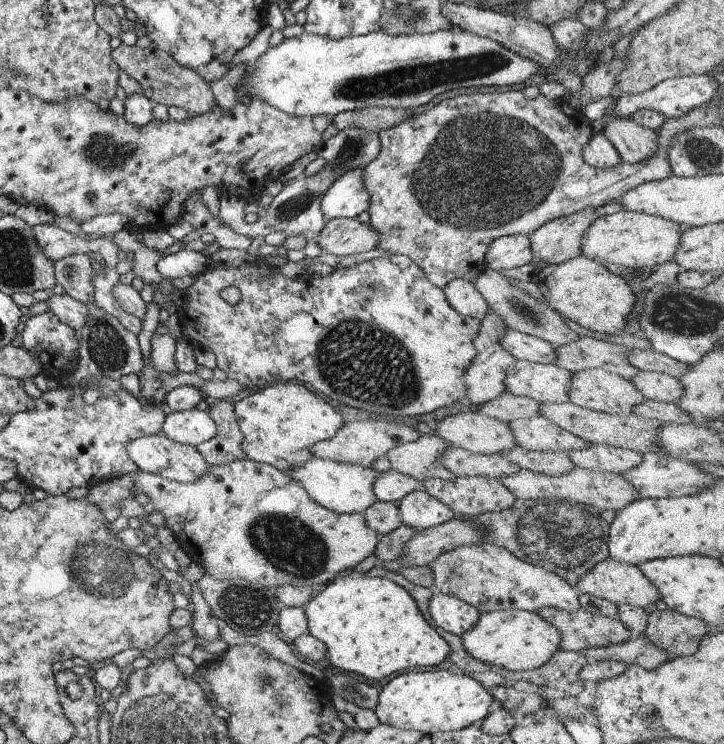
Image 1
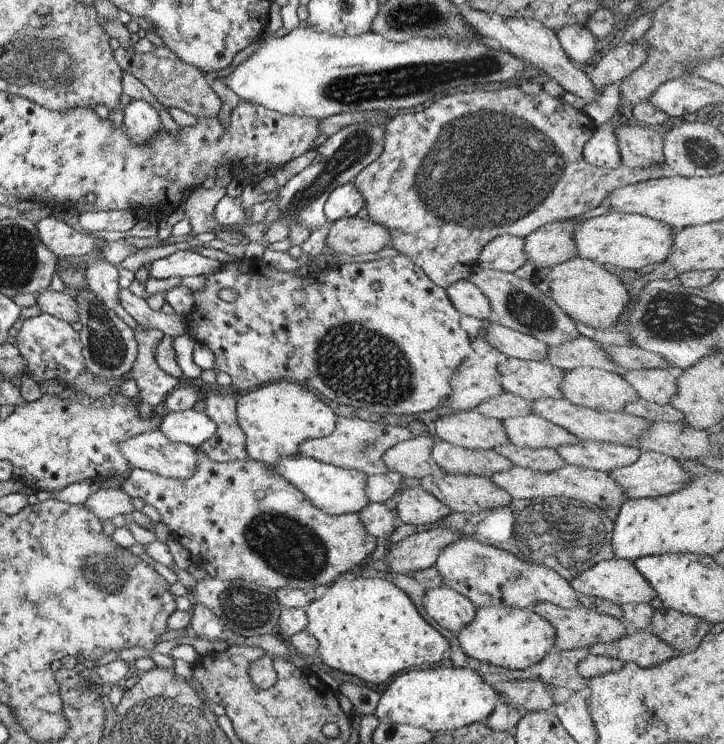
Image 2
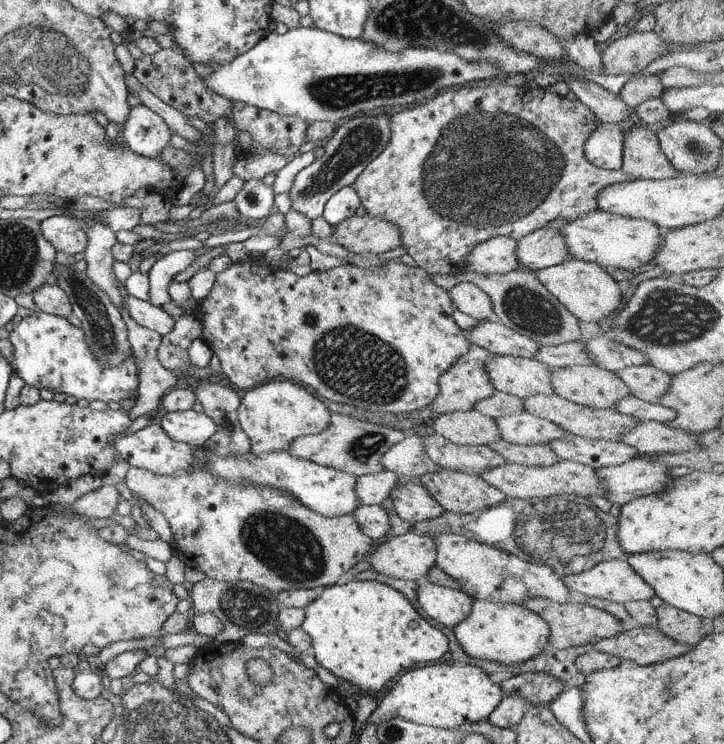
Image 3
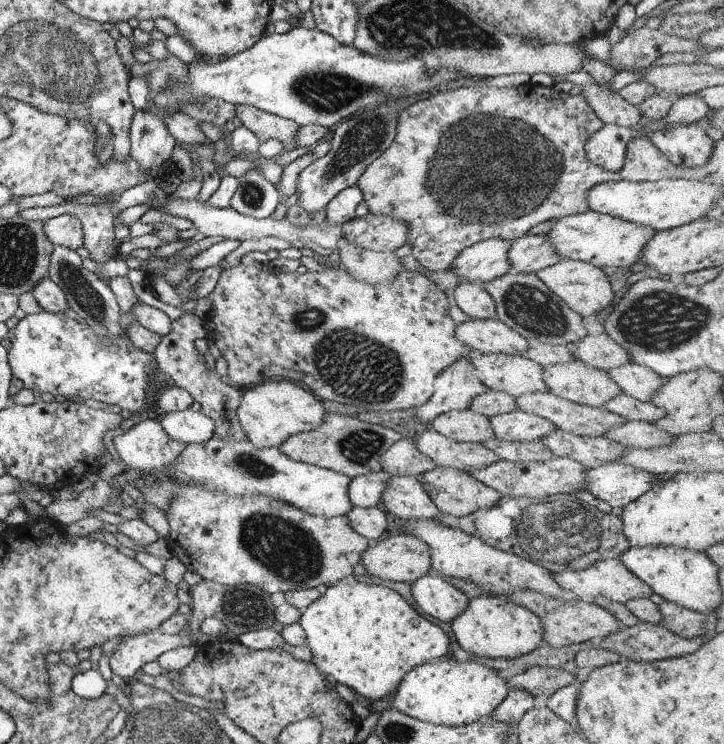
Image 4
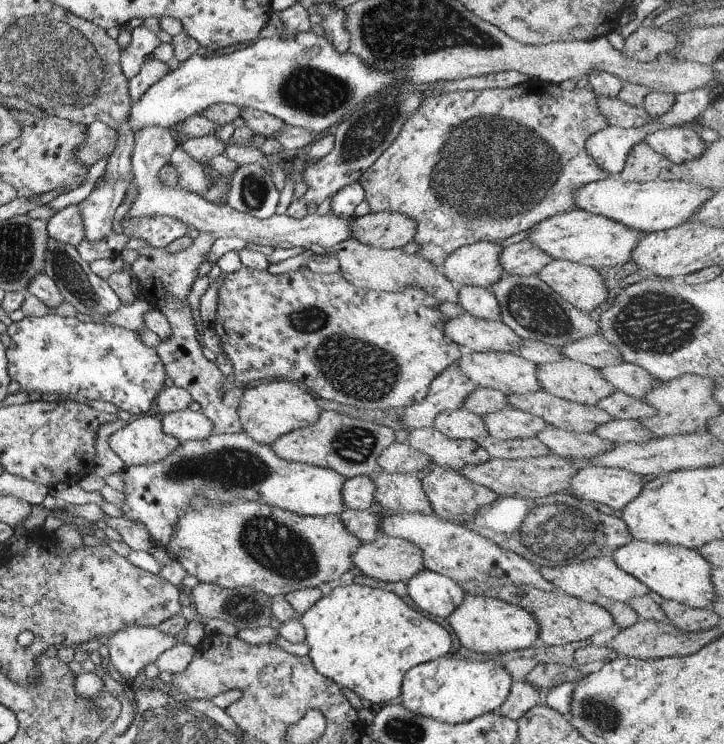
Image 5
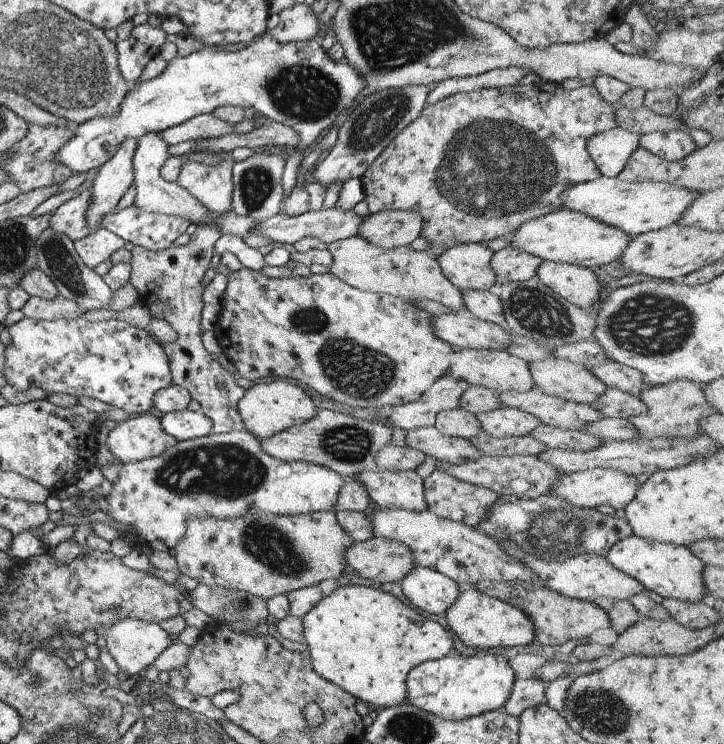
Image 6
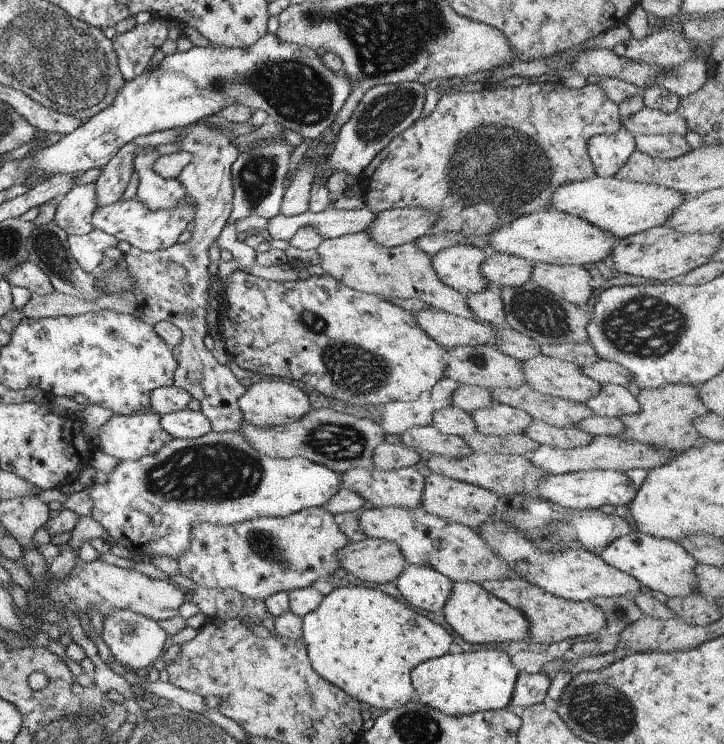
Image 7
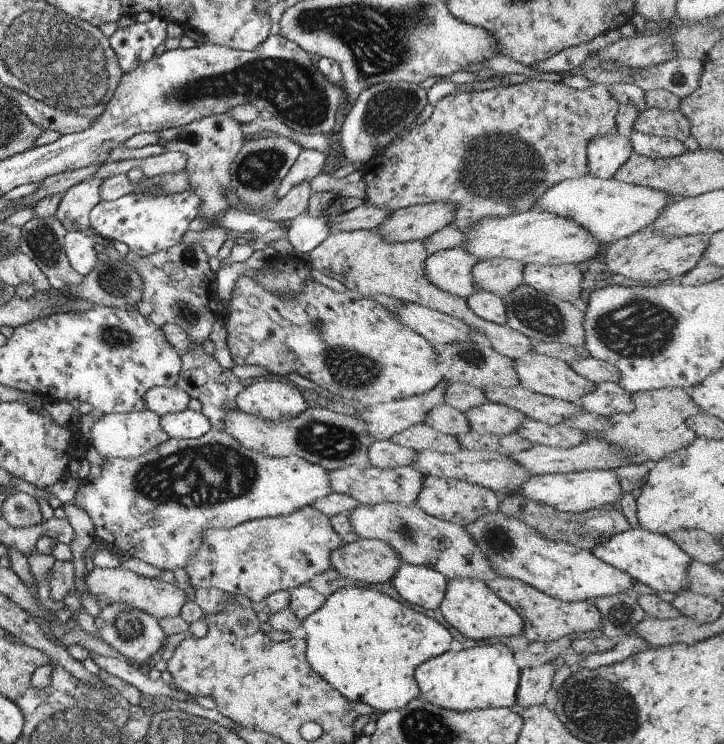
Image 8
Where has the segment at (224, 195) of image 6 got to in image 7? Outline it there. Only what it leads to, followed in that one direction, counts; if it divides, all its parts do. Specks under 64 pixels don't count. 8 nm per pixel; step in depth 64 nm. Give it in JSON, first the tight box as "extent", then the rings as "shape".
{"extent":[125,123,247,433],"shape":[[[197,123],[187,129],[182,140],[178,141],[177,139],[175,142],[179,144],[182,151],[193,154],[192,161],[183,168],[177,177],[177,180],[187,190],[188,196],[194,201],[196,208],[192,238],[188,242],[176,243],[159,251],[146,252],[132,247],[125,254],[125,260],[130,276],[135,280],[132,290],[134,307],[140,309],[142,318],[152,324],[168,321],[182,331],[180,344],[171,349],[177,362],[174,371],[174,385],[184,388],[189,392],[190,398],[196,398],[200,402],[200,412],[211,422],[212,431],[223,433],[238,431],[241,428],[243,414],[239,409],[238,399],[246,392],[247,388],[240,384],[230,368],[219,364],[212,355],[212,351],[204,345],[204,337],[209,334],[209,330],[206,328],[206,309],[208,307],[208,290],[212,282],[212,276],[208,273],[208,265],[211,263],[209,248],[220,236],[225,222],[229,221],[234,198],[231,168],[242,149],[235,144],[236,137],[233,135],[222,134],[218,130],[208,128],[208,124]]]}

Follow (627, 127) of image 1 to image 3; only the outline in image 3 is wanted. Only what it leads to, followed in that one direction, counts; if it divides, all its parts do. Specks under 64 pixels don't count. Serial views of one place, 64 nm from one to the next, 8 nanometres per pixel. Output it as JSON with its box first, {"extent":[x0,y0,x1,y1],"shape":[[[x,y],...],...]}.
{"extent":[622,123,679,179],"shape":[[[639,123],[623,132],[622,170],[636,179],[669,179],[679,176],[661,149],[657,133]]]}

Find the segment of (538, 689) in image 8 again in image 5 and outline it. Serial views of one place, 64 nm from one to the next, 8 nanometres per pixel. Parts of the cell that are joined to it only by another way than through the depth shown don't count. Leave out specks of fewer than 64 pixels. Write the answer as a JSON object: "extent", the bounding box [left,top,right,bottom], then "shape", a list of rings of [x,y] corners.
{"extent":[497,681,540,722],"shape":[[[514,681],[511,684],[508,698],[502,703],[502,706],[499,706],[497,712],[517,722],[527,710],[540,705],[539,692],[526,681]]]}

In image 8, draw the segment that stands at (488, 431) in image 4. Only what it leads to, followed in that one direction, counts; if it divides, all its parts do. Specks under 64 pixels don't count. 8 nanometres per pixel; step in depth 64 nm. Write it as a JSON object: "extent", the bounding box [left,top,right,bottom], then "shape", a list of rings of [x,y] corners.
{"extent":[424,405,471,437],"shape":[[[438,405],[426,415],[424,424],[434,427],[441,433],[466,437],[471,433],[471,426],[467,416],[450,405]]]}

